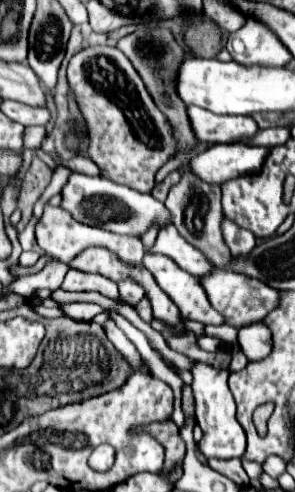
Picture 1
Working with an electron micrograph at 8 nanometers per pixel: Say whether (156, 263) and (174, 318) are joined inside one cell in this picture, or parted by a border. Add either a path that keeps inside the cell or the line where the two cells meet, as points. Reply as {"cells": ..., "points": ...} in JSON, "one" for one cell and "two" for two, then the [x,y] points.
{"cells":"two","points":[[143,265],[146,270],[149,270],[149,273],[152,273],[156,284],[176,304],[181,315]]}

